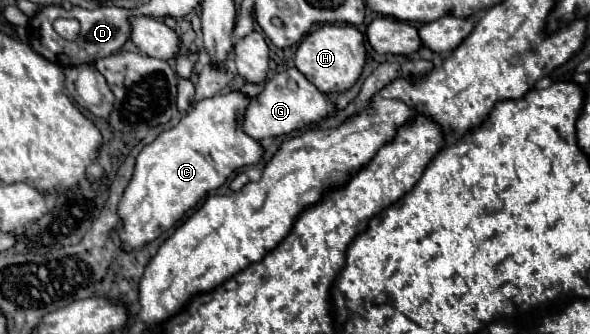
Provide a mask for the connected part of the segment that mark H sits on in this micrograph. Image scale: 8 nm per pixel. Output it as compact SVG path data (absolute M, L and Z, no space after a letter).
M323 25L309 33L295 53L295 67L325 95L347 91L365 65L365 39L353 25Z

